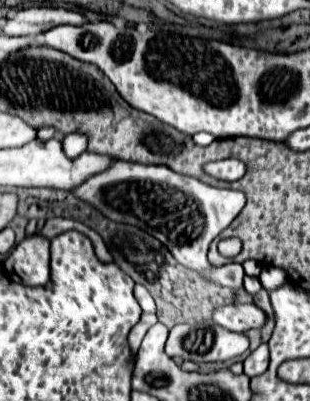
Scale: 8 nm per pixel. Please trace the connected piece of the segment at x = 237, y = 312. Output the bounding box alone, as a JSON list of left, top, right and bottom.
[212,304,266,332]

